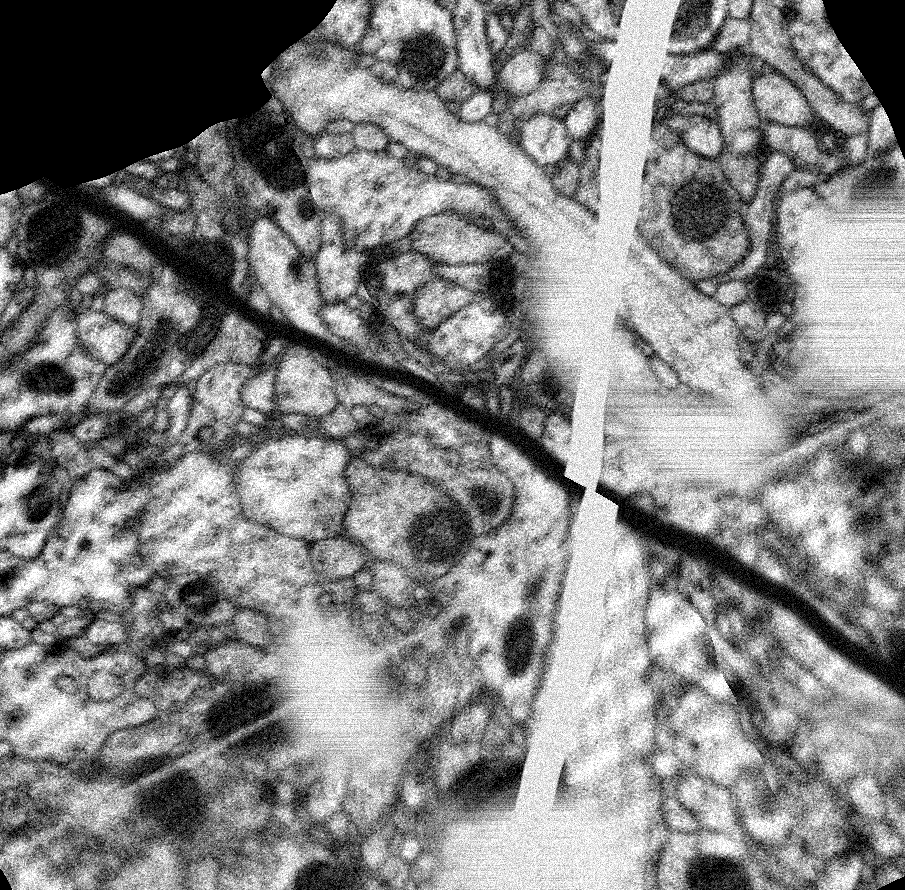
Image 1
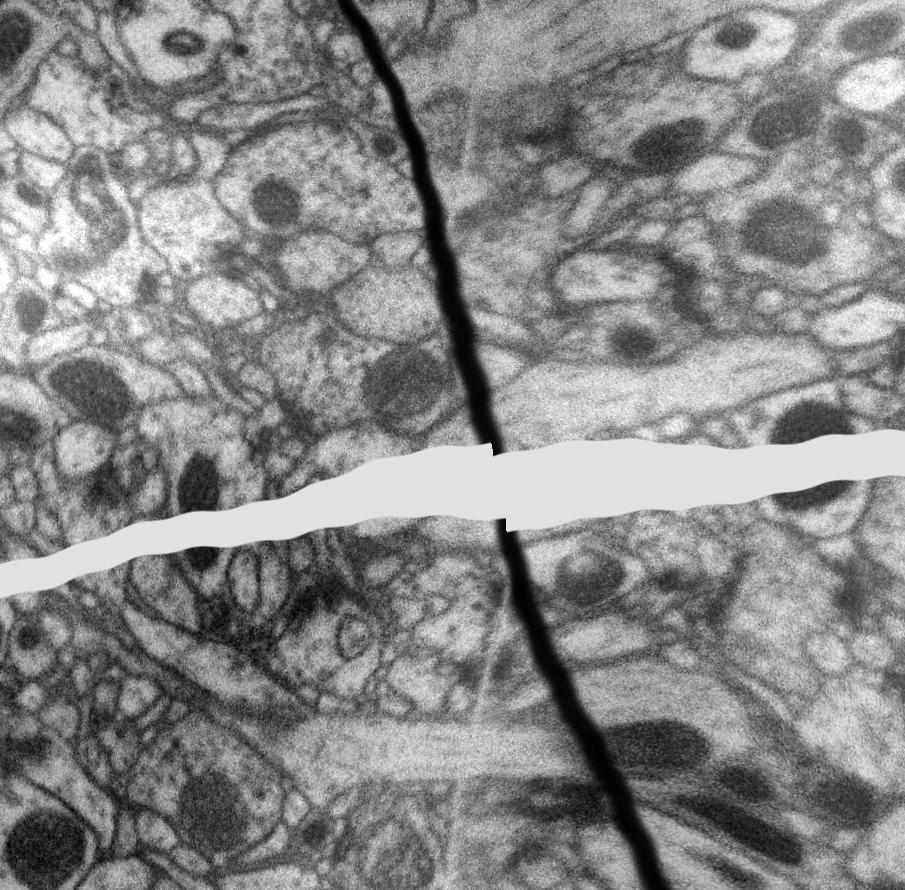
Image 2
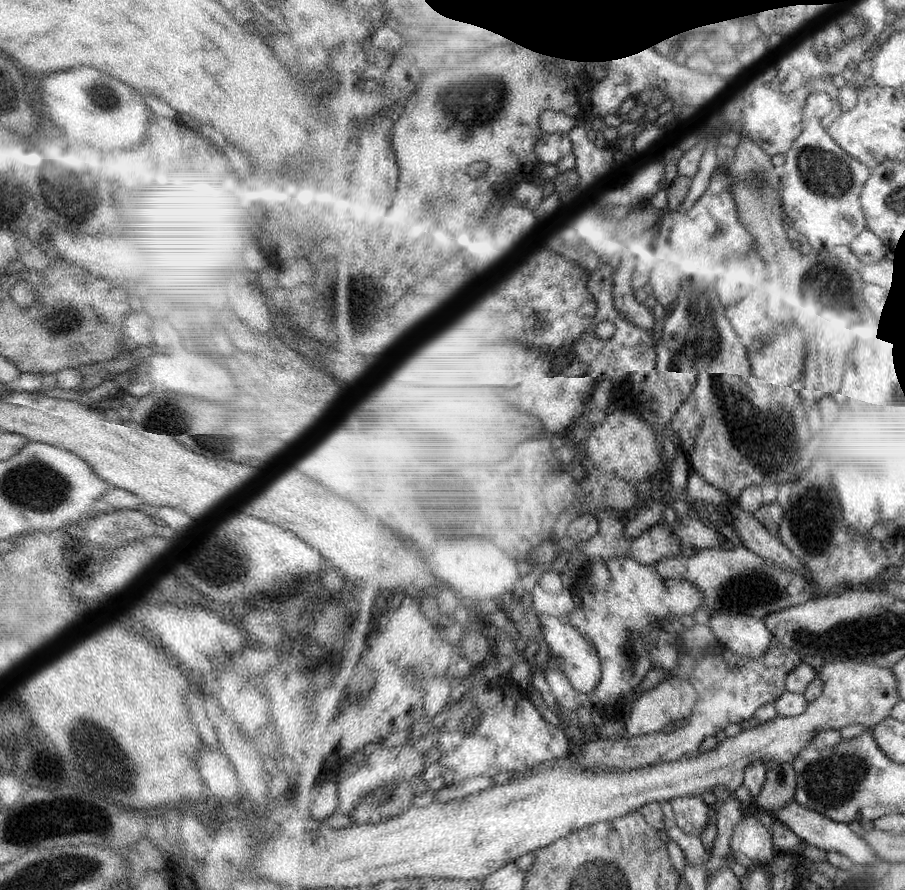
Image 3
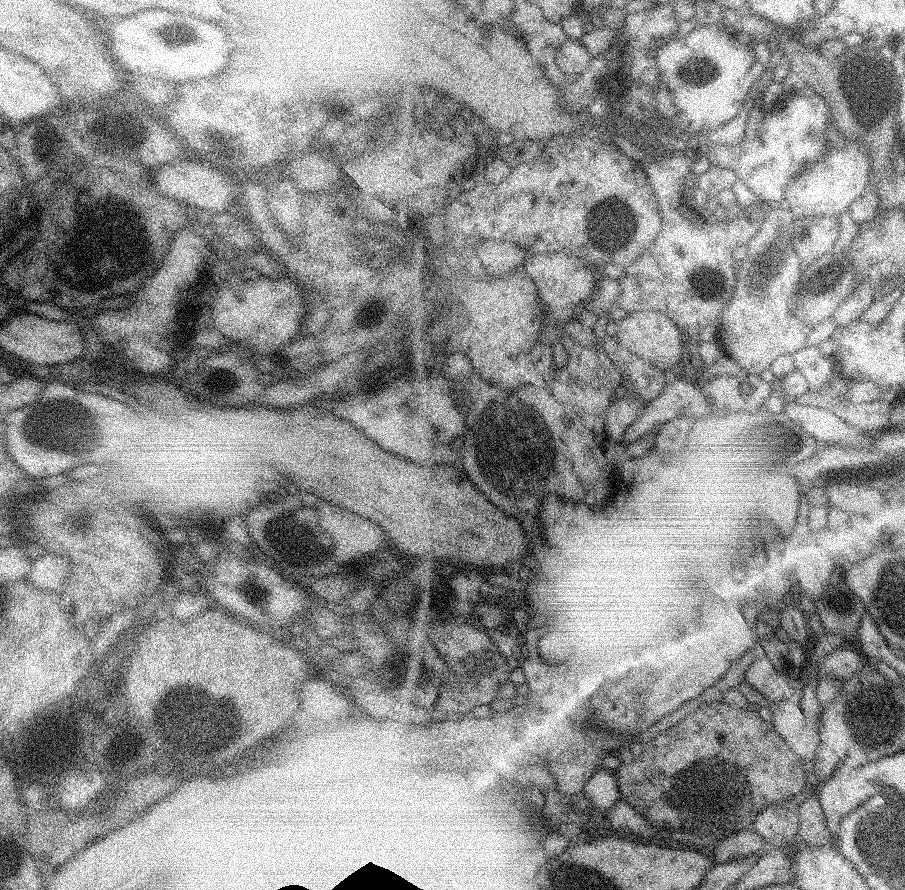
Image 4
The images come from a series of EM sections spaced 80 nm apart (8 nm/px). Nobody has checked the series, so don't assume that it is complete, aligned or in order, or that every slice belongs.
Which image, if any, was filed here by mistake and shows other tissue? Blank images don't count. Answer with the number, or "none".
none

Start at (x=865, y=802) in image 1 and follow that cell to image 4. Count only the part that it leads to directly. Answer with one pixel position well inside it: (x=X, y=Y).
(x=49, y=571)

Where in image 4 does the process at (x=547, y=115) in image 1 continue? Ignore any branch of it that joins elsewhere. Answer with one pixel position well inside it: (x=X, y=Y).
(x=768, y=676)

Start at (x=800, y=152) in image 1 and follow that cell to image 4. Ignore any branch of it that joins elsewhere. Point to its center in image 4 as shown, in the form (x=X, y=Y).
(x=776, y=869)

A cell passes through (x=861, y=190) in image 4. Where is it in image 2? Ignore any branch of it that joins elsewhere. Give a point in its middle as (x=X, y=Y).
(x=36, y=134)

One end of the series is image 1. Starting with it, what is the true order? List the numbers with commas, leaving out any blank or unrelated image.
1, 3, 2, 4

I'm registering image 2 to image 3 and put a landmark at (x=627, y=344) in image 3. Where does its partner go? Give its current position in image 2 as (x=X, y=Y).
(x=172, y=211)

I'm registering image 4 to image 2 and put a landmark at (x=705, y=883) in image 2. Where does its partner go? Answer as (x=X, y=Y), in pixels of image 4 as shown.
(x=131, y=868)

